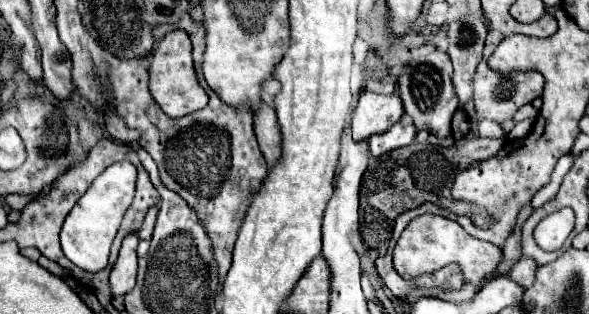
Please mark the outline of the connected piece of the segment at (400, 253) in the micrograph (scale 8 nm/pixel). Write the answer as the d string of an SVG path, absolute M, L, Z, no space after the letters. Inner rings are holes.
M424 214L414 218L406 226L394 248L394 268L406 280L456 263L460 264L466 280L472 282L476 288L480 288L484 276L494 272L494 268L502 262L502 258L504 258L502 250L496 248L494 244L476 240L458 222L434 214Z

